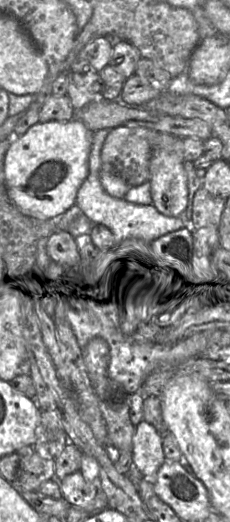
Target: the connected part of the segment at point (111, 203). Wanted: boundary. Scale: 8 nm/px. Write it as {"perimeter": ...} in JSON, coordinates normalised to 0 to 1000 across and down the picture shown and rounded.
{"perimeter":[[[448,245],[404,253],[383,335],[335,366],[326,389],[409,427],[435,427],[470,435],[522,464],[670,458],[743,443],[809,437],[783,416],[717,414],[665,391],[583,391],[539,379],[487,377],[448,362],[435,349],[439,285],[478,249],[474,245]]]}

